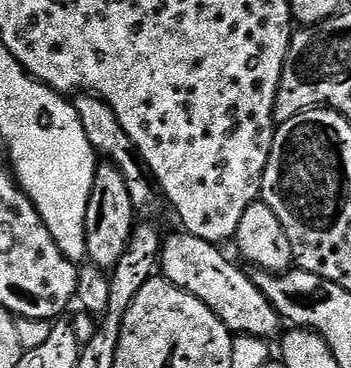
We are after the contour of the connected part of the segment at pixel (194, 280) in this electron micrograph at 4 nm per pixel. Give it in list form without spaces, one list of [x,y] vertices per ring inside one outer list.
[[[187,232],[179,233],[180,234],[172,234],[169,238],[167,235],[167,237],[163,239],[158,263],[163,277],[167,278],[170,284],[174,284],[178,288],[190,292],[198,300],[202,300],[202,304],[206,304],[206,308],[210,308],[210,312],[217,314],[226,324],[226,328],[232,331],[233,335],[250,334],[253,338],[272,340],[272,337],[274,337],[273,339],[275,339],[277,335],[281,333],[281,316],[270,304],[270,300],[266,300],[264,293],[256,287],[251,273],[249,273],[247,269],[244,269],[245,271],[239,270],[239,268],[220,251],[223,249],[221,249],[217,243],[207,242]]]

